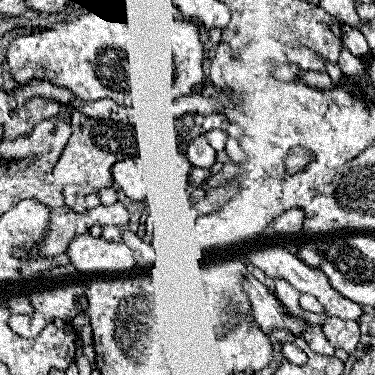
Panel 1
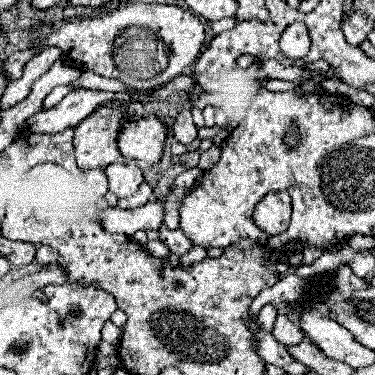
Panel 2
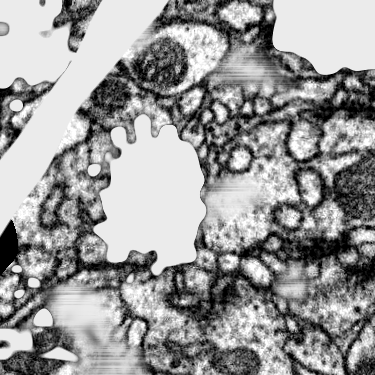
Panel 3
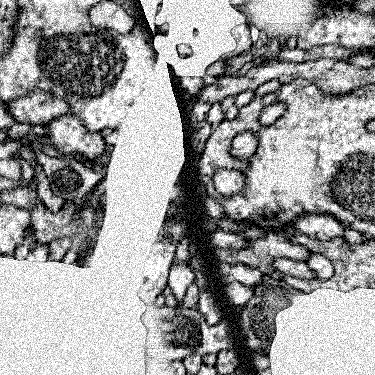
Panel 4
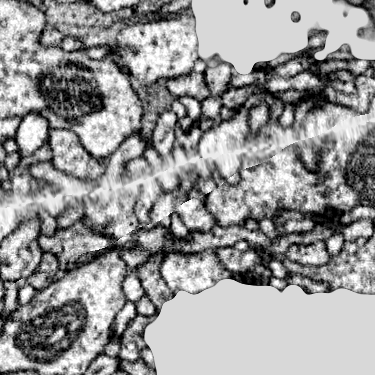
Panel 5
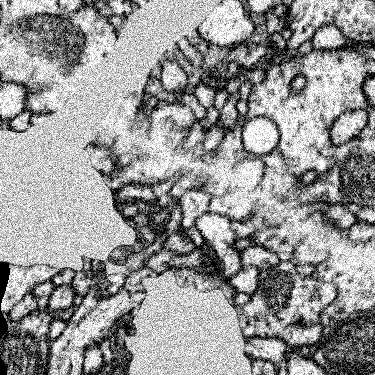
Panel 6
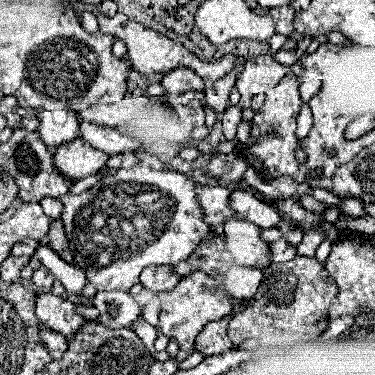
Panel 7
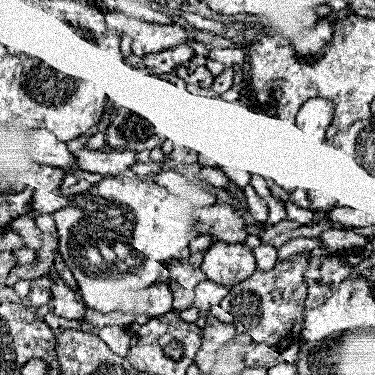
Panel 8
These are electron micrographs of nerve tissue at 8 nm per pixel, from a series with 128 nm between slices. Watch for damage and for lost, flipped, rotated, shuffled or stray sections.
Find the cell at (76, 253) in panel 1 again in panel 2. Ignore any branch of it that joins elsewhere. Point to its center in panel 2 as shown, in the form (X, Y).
(115, 221)

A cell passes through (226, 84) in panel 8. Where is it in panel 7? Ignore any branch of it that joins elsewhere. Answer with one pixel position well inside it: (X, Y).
(233, 116)

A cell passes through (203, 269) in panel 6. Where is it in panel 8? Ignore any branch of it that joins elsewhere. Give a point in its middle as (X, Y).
(167, 347)

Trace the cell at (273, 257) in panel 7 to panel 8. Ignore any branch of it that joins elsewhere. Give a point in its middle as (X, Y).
(266, 256)

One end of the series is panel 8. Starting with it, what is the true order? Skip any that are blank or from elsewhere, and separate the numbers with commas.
8, 7, 6, 4, 5, 3, 2, 1

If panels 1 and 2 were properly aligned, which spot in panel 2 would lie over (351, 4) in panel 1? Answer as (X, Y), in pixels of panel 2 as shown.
(352, 11)

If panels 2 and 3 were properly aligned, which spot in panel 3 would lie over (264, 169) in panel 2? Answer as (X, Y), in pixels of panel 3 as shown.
(274, 177)

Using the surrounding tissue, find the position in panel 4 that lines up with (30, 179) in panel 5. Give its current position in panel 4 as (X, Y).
(47, 161)

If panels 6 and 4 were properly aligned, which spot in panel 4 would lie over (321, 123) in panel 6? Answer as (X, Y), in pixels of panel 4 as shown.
(319, 129)

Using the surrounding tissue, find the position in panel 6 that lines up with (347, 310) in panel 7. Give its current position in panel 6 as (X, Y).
(336, 307)

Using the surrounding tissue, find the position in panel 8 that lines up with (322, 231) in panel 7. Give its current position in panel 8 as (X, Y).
(293, 240)

